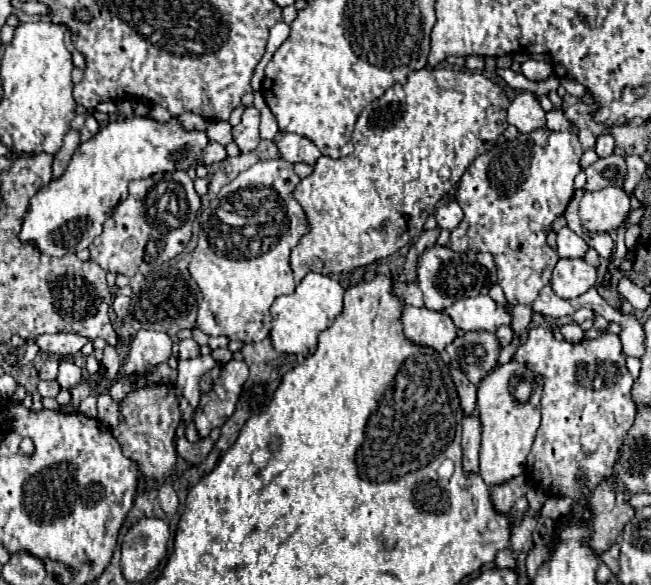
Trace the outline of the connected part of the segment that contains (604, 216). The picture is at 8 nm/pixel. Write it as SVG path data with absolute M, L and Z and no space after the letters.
M608 186L596 192L584 192L582 200L580 200L580 220L582 226L588 232L612 232L620 226L620 222L624 220L624 216L630 210L630 198L626 196L626 192L622 188L616 186Z

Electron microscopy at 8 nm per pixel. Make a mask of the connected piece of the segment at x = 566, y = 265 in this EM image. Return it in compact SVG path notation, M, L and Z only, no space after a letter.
M582 258L558 260L550 286L560 298L578 298L598 284L598 270L586 264Z

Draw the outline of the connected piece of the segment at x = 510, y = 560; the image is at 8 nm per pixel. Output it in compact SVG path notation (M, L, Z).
M506 548L506 550L500 550L496 554L496 566L498 568L514 568L516 566L516 560L514 560L514 554L512 554L512 548Z

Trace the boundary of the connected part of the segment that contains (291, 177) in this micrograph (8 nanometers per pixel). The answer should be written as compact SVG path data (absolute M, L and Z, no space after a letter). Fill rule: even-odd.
M260 160L252 168L238 174L236 180L226 184L218 198L220 202L230 202L234 206L234 216L240 216L240 226L230 226L222 216L208 216L202 220L202 232L198 246L192 252L188 272L200 292L200 308L196 318L196 328L208 336L226 336L228 340L240 340L244 344L260 342L270 334L270 306L282 294L292 294L296 288L292 268L290 268L290 250L298 240L308 232L306 214L302 206L294 200L294 188L300 182L292 164L286 160Z

